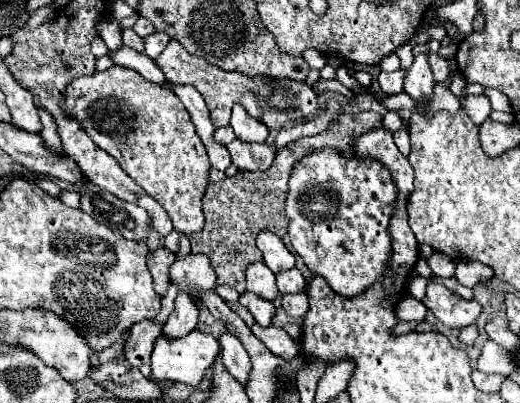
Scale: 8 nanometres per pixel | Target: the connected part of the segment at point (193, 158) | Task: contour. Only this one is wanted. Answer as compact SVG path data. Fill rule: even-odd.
M115 65L101 73L93 73L89 77L73 79L67 85L65 97L61 101L61 109L67 117L77 119L77 123L85 129L85 133L103 151L107 151L123 167L123 171L167 211L177 231L191 235L203 227L205 223L203 195L209 183L211 165L209 165L207 149L203 147L195 131L195 125L187 115L187 109L183 107L183 103L173 91L145 81L137 71Z

